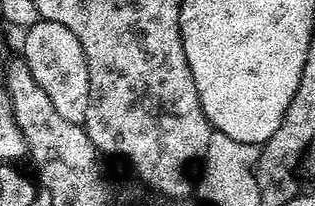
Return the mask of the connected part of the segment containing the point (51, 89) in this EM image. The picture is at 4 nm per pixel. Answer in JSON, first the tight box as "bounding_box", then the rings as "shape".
{"bounding_box":[22,20,90,123],"shape":[[[41,20],[23,31],[22,38],[22,57],[38,88],[46,92],[50,104],[54,104],[54,108],[64,119],[83,123],[90,96],[90,72],[86,68],[86,56],[82,52],[82,44],[78,44],[78,36],[74,36],[70,28],[62,28],[62,24]]]}

